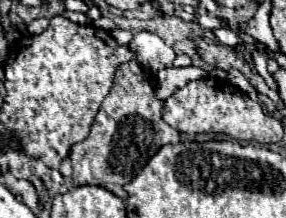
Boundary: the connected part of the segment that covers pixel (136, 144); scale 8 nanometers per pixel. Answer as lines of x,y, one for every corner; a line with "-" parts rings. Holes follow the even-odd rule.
128,61
116,71
114,87
100,105
100,111
92,123
90,135
70,149
70,161
74,169
74,185
100,185
114,195
126,199
124,183
134,179
148,159
164,145
178,143
180,133
162,121
164,101
156,97
152,75
136,61
-
160,117
160,147
158,127

